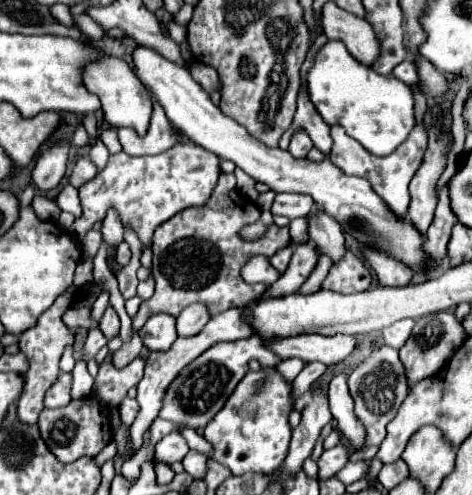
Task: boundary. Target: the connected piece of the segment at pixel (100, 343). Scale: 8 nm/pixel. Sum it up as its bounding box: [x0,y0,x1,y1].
[76,327,108,361]

